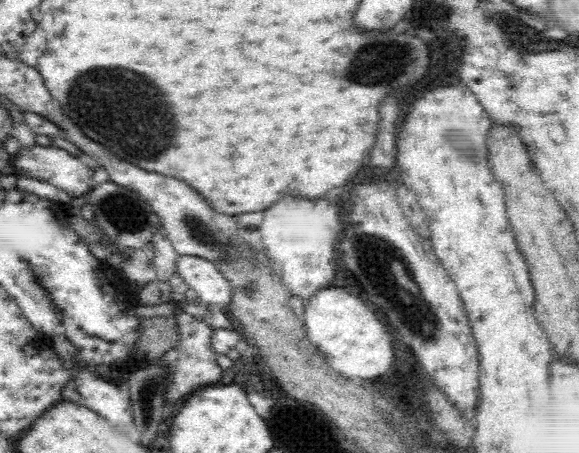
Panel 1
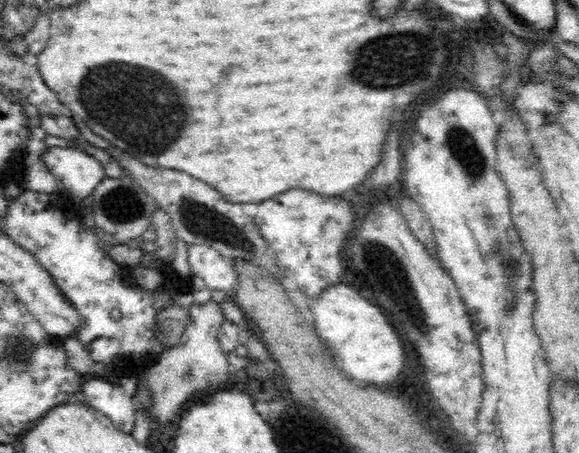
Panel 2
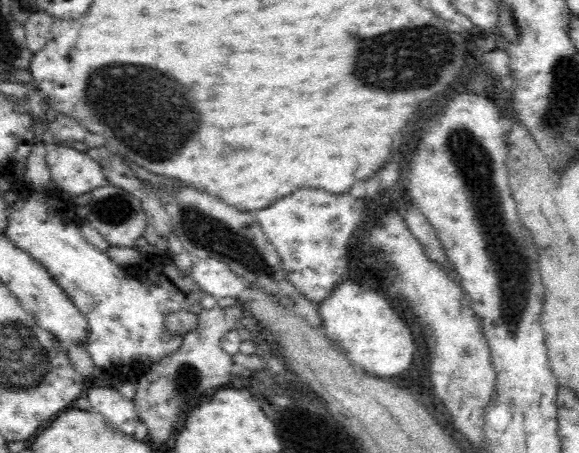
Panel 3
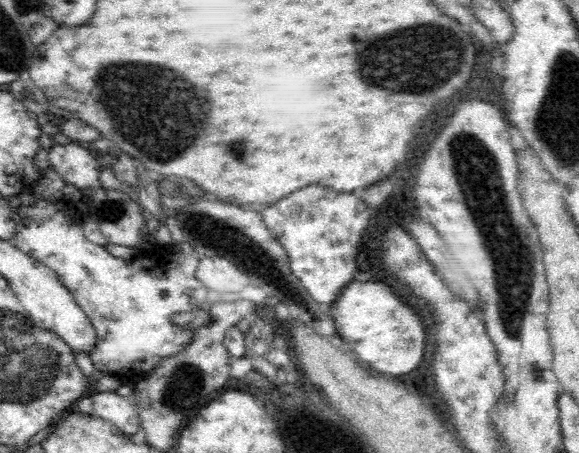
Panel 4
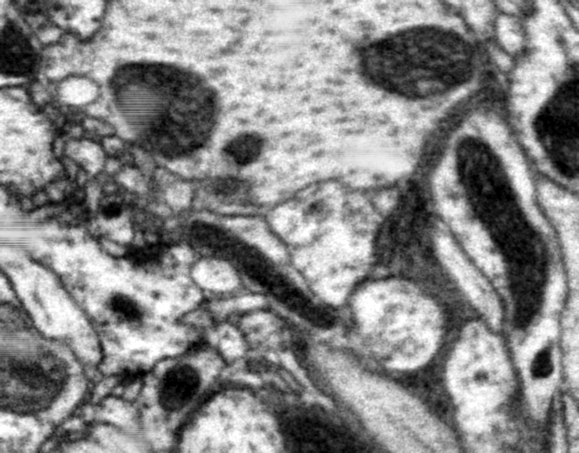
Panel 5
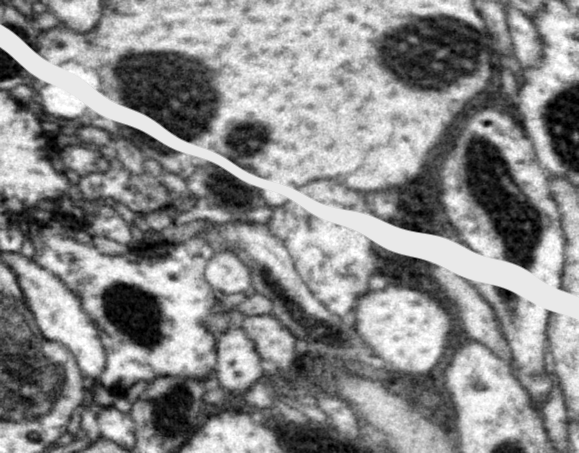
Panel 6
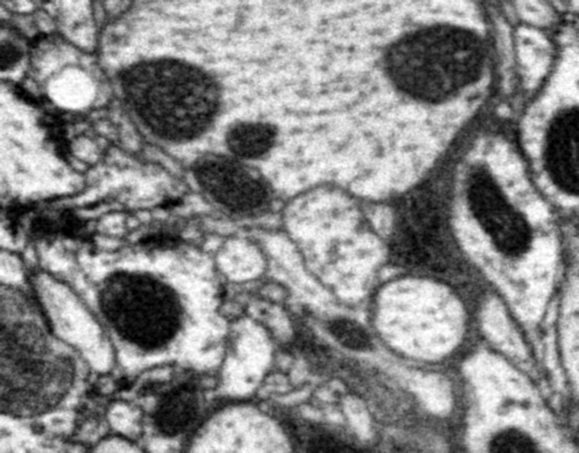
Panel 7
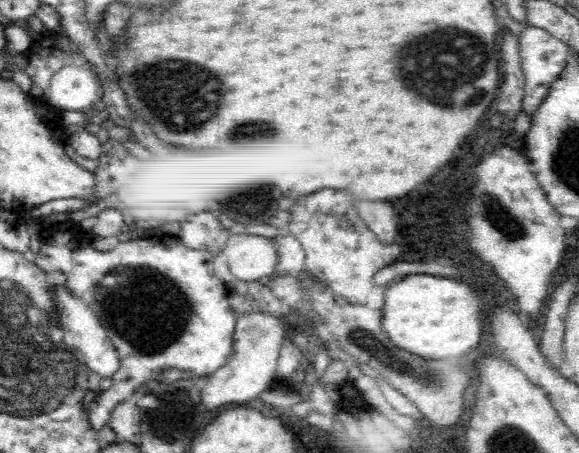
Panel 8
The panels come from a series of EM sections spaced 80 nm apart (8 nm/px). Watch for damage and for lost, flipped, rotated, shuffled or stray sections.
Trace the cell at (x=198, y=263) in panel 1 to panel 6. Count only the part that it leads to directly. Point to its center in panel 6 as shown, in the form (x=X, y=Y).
(x=225, y=272)

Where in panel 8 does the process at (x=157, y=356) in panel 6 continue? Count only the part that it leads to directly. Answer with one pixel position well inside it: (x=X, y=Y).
(x=163, y=308)

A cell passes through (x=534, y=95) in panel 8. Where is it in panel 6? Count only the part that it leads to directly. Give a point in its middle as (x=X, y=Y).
(x=527, y=45)

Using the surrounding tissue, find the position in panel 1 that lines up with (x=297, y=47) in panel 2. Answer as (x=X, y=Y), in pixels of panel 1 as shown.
(x=295, y=48)

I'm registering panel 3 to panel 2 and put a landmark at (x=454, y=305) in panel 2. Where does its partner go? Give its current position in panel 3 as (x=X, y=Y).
(x=455, y=301)

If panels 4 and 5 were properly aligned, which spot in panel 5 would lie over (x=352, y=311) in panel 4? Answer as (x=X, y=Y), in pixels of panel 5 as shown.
(x=355, y=310)

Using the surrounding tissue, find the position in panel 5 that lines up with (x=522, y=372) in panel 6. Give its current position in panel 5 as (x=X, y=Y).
(x=529, y=363)

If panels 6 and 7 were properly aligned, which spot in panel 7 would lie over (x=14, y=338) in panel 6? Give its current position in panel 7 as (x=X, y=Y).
(x=16, y=334)

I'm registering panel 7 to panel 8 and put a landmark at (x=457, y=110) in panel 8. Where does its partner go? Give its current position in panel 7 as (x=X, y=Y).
(x=457, y=110)

